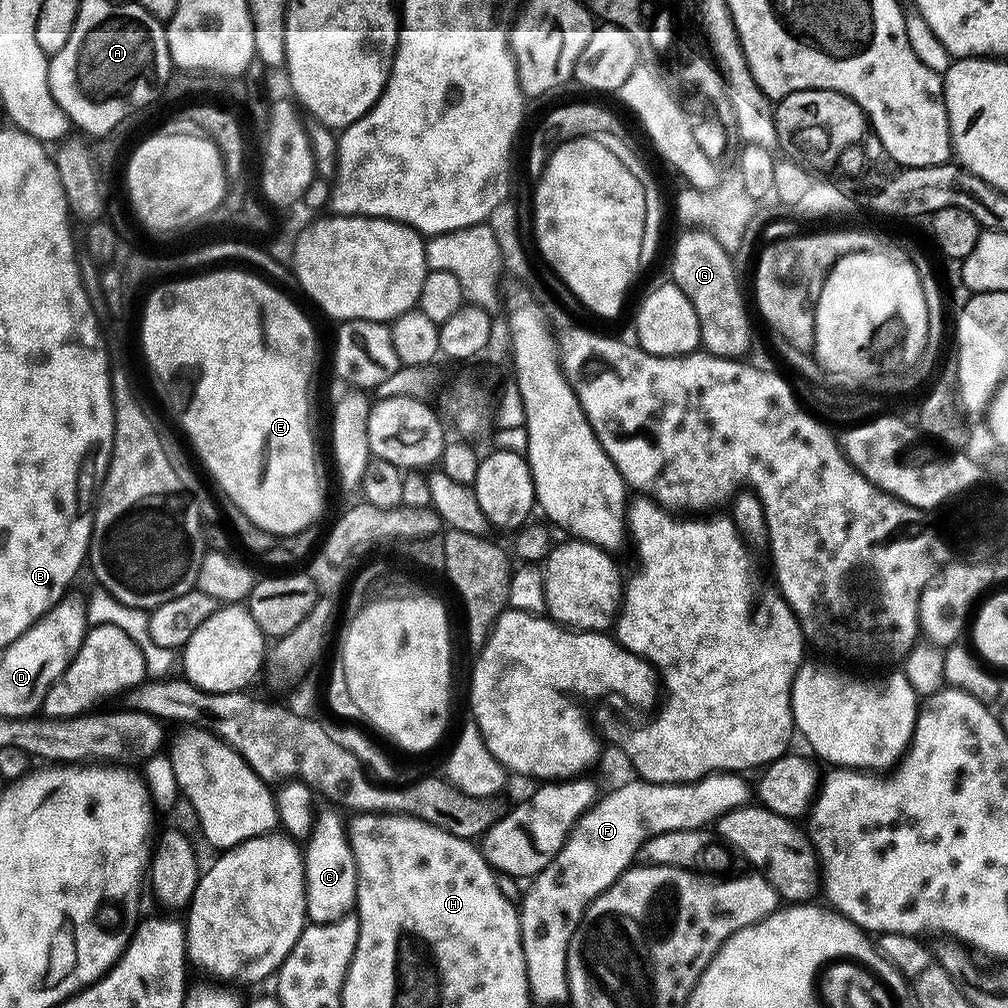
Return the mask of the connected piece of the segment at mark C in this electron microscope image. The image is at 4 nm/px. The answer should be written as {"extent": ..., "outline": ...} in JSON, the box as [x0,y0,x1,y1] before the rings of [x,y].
{"extent":[304,812,356,924],"outline":[[[336,812],[315,817],[307,837],[304,854],[304,885],[306,886],[307,919],[313,924],[329,924],[349,915],[356,907],[356,858],[348,840],[346,820]]]}

